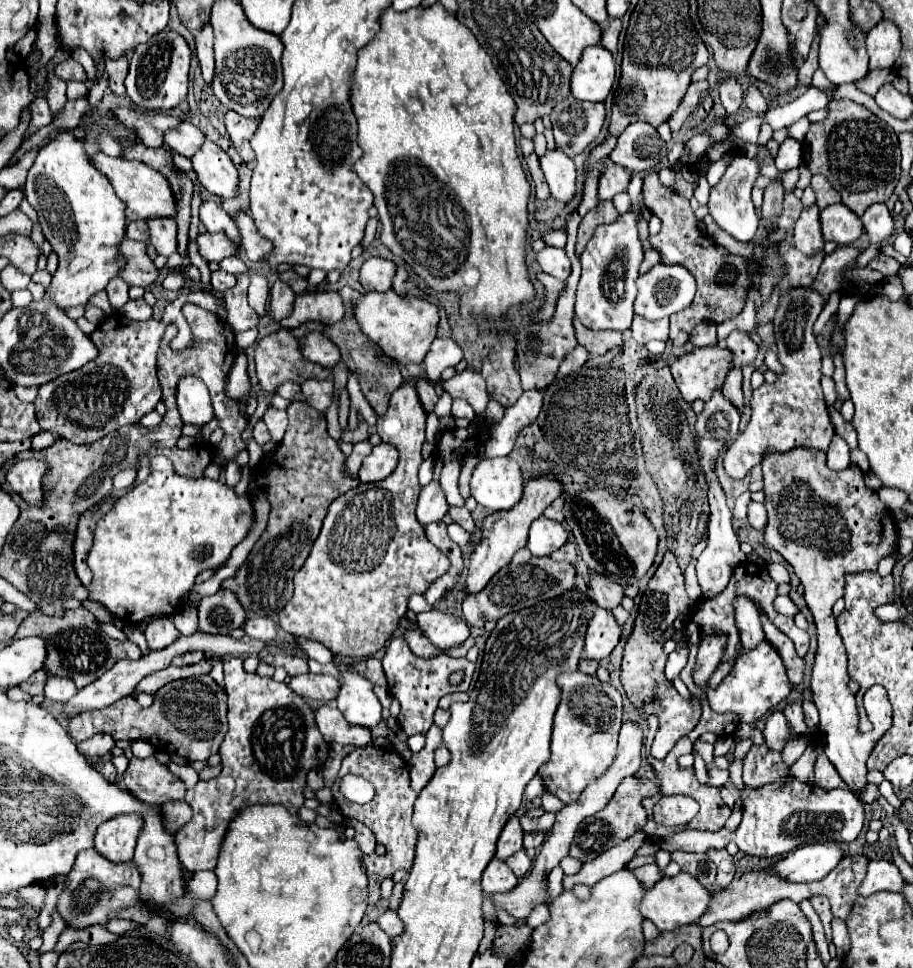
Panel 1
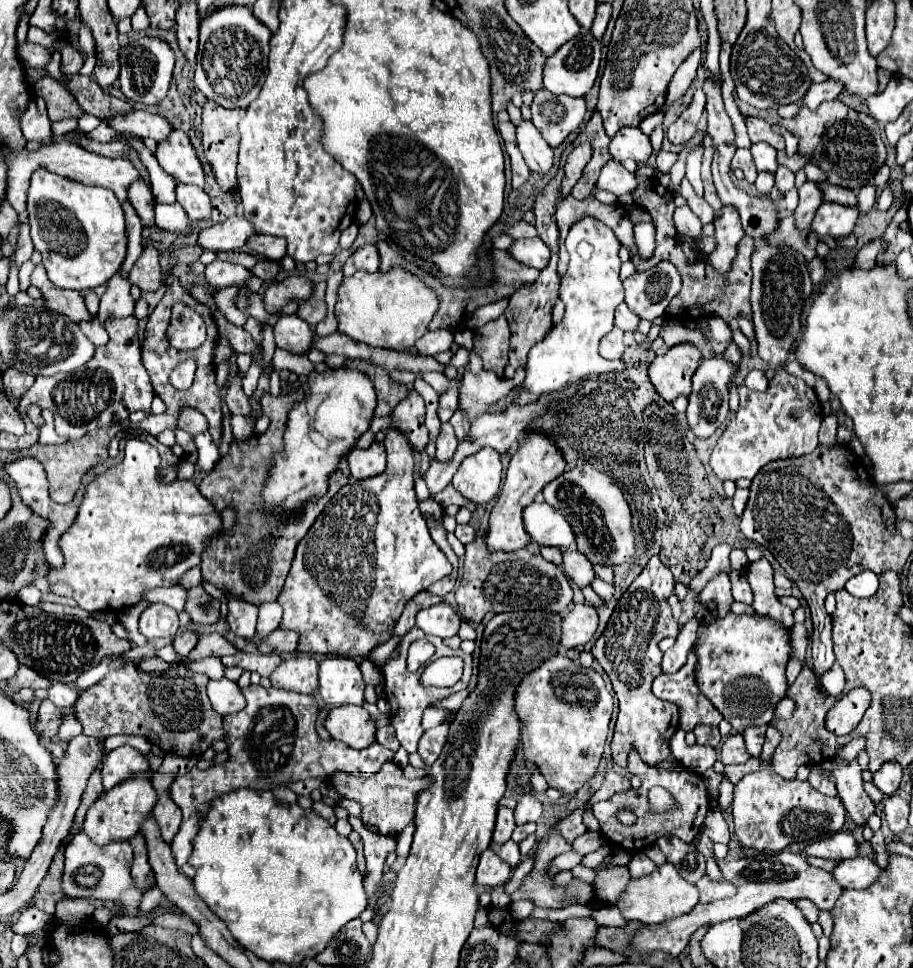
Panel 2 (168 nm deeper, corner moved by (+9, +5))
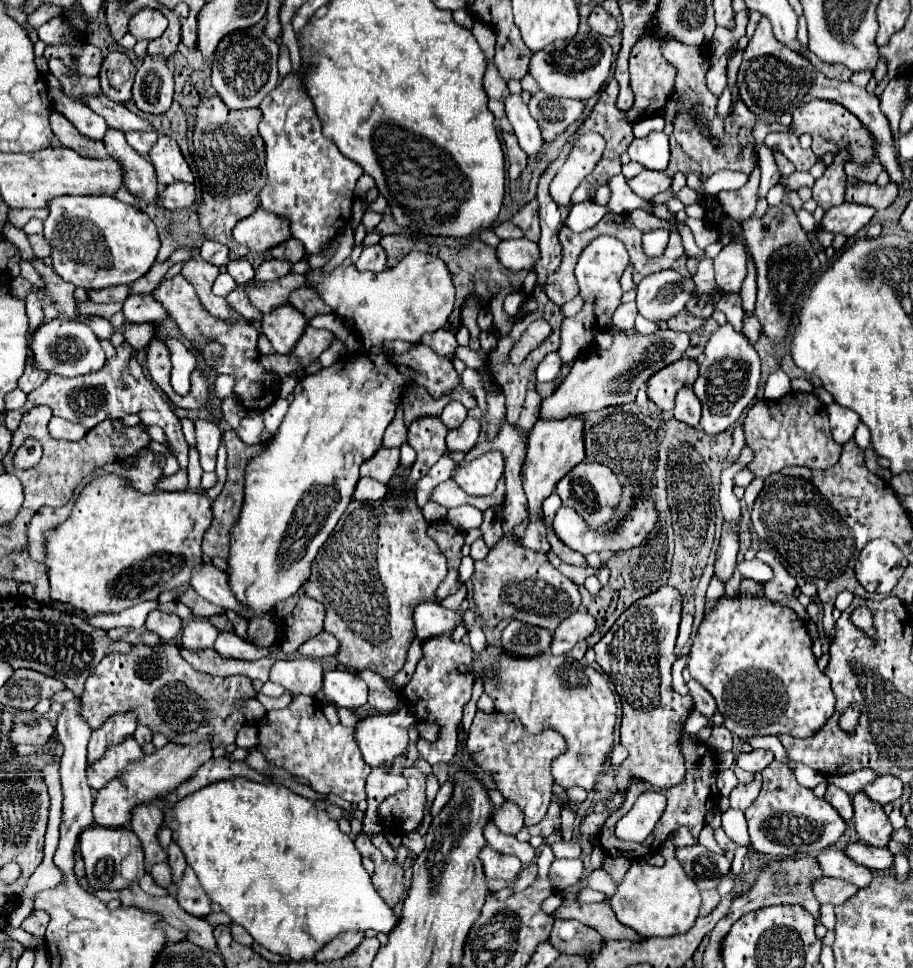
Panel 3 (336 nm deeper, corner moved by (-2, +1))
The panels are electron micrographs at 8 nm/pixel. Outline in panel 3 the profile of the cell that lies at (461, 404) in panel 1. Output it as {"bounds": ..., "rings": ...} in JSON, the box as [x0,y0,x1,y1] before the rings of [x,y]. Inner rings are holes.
{"bounds":[440,402,466,430],"rings":[[[448,402],[440,414],[440,420],[448,430],[458,428],[464,422],[464,418],[466,418],[466,406],[460,402]]]}

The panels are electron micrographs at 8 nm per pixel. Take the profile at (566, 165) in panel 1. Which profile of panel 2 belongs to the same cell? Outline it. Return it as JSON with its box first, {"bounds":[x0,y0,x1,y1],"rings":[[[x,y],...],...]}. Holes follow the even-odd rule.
{"bounds":[515,120,553,174],"rings":[[[521,120],[515,126],[517,132],[517,146],[527,162],[527,166],[533,172],[547,174],[553,166],[553,148],[543,140],[543,136],[537,132],[533,122]]]}

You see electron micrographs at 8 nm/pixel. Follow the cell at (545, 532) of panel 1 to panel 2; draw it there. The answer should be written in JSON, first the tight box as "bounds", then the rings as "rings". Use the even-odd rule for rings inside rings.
{"bounds":[523,504,575,546],"rings":[[[529,504],[523,512],[525,530],[531,540],[539,546],[571,546],[575,544],[575,534],[567,518],[549,504]]]}

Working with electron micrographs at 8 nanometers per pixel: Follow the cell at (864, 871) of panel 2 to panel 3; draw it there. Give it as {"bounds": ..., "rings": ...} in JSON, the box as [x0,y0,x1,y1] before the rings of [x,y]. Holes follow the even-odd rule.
{"bounds":[818,848,874,888],"rings":[[[830,848],[826,852],[820,852],[818,862],[824,870],[824,876],[848,880],[850,884],[856,884],[858,888],[866,888],[874,878],[870,868],[864,868],[864,866],[852,862],[842,850]]]}

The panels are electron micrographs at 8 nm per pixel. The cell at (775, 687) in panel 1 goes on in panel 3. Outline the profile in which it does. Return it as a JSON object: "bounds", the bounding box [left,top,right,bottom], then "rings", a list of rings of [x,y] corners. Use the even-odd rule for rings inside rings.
{"bounds":[688,594,836,738],"rings":[[[740,594],[734,600],[728,596],[718,600],[712,610],[706,612],[704,622],[698,628],[690,648],[688,670],[692,678],[698,680],[714,696],[718,712],[724,716],[726,728],[740,738],[766,734],[790,734],[796,738],[808,738],[834,712],[836,700],[830,690],[830,680],[816,666],[812,640],[804,620],[800,620],[788,606],[774,604],[764,596]]]}

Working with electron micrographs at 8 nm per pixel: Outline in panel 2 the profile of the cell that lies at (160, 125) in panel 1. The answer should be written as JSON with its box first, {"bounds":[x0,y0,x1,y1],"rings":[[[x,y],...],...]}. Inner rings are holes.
{"bounds":[65,74,133,120],"rings":[[[73,74],[65,76],[65,88],[73,94],[79,108],[87,114],[93,114],[101,120],[115,116],[115,112],[131,112],[133,108],[119,98],[107,94],[91,76]]]}

